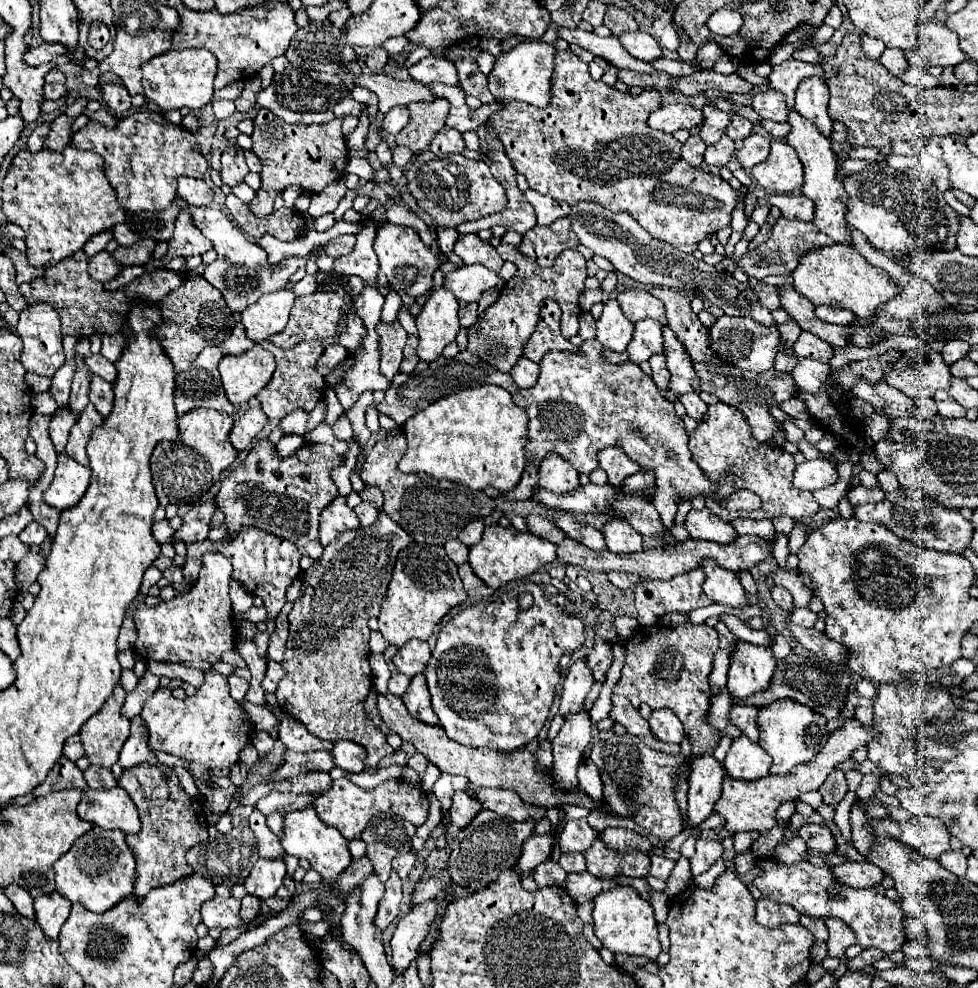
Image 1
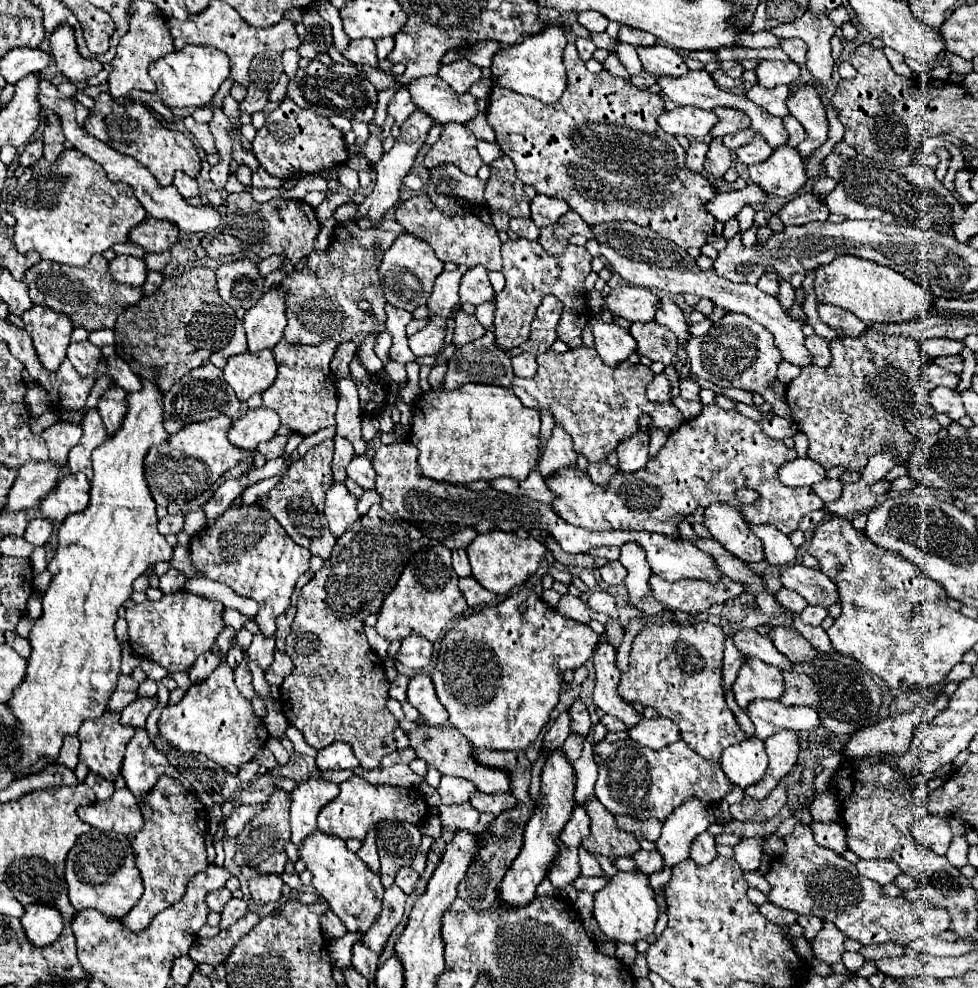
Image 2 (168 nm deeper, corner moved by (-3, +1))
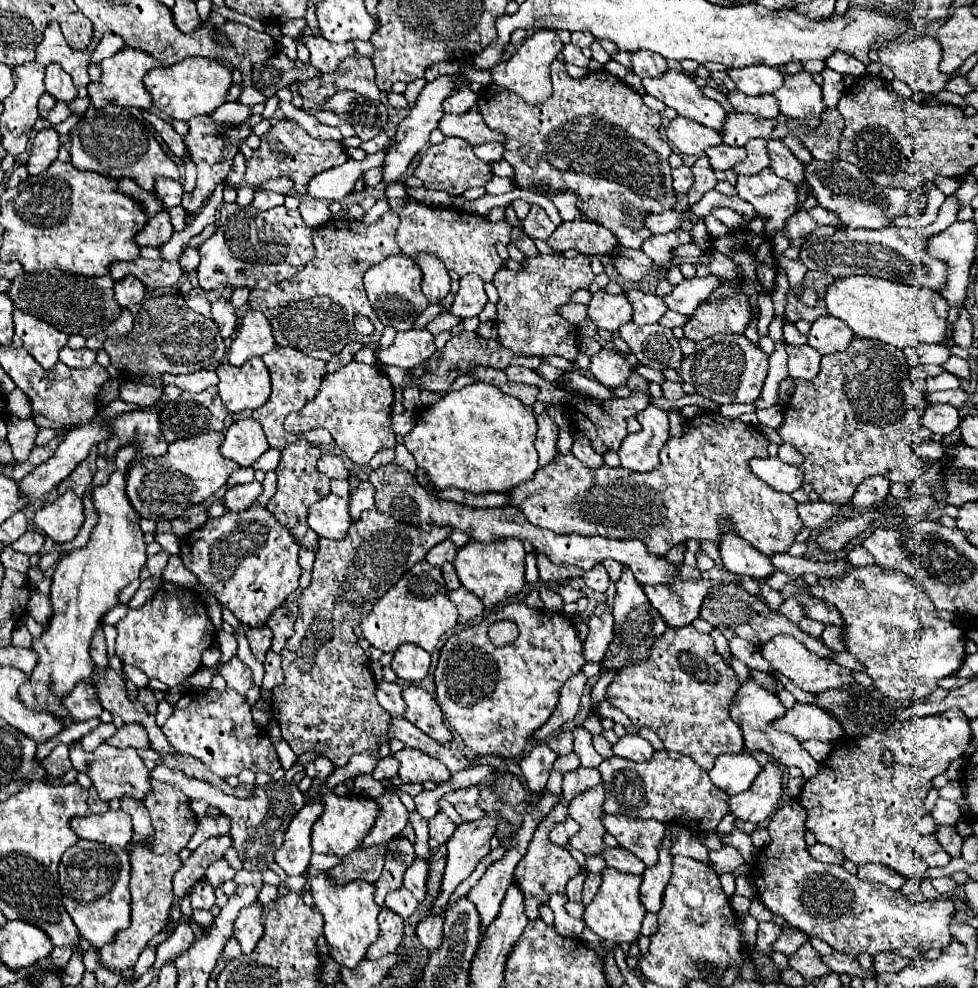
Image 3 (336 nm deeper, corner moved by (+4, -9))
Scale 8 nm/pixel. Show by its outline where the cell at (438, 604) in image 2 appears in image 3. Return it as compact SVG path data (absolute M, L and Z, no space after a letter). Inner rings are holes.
M426 560L414 564L372 608L372 612L360 622L364 638L382 652L394 652L400 644L412 642L432 652L438 638L458 624L458 610L448 600L448 588L442 578L440 566L430 566Z

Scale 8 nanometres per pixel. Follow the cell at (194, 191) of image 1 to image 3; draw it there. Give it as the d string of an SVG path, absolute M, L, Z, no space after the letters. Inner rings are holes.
M156 178L156 190L154 192L160 196L164 206L180 206L180 200L184 194L180 182L170 180L170 178Z

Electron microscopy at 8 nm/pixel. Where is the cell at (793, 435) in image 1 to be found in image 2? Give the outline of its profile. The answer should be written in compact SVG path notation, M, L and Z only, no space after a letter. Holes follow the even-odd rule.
M729 312L719 320L719 324L713 324L707 334L691 338L687 342L687 356L693 378L705 380L719 388L739 388L751 394L759 394L765 402L772 404L779 417L788 418L793 422L791 409L785 400L779 394L769 394L771 380L775 380L775 372L783 356L775 348L773 334L761 324L755 324L751 318L743 314Z

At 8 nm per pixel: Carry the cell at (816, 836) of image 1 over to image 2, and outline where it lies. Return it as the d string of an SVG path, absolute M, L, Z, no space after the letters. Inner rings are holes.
M813 822L811 828L813 828L815 842L819 846L829 848L829 850L835 850L837 854L843 854L847 850L847 844L845 844L845 828L841 824L837 824L837 822L829 822L829 824Z

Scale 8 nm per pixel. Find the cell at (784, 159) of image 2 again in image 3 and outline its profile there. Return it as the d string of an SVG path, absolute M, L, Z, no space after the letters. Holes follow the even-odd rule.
M770 168L754 176L736 178L738 196L756 208L756 214L766 218L766 234L774 234L786 224L786 218L796 212L798 188L786 178L776 176Z

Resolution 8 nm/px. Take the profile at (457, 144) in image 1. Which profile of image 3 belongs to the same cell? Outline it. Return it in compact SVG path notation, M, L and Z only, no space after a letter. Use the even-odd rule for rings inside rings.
M444 138L442 144L430 146L426 150L414 176L420 178L430 190L444 190L452 196L460 196L472 186L486 186L486 182L492 178L492 170L472 152L472 146L468 142L464 142L462 138Z

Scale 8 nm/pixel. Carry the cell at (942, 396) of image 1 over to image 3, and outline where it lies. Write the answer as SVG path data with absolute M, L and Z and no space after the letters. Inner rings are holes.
M928 404L924 410L920 426L932 430L934 434L948 434L958 428L960 414L954 406L950 404Z

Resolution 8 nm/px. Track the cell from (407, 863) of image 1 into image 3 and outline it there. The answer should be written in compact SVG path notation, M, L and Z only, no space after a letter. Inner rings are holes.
M402 886L402 888L398 888L398 890L388 892L384 904L406 920L408 916L412 916L412 914L416 912L416 904L418 904L418 902L416 902L414 894Z

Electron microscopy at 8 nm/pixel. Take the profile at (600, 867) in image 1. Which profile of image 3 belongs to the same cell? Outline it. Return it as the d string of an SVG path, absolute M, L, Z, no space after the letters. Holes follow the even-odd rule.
M602 784L588 788L580 792L572 802L570 802L570 816L580 824L580 832L570 840L570 846L580 850L582 854L602 854L604 846L604 834L606 828L602 824L602 800L604 800L604 788Z

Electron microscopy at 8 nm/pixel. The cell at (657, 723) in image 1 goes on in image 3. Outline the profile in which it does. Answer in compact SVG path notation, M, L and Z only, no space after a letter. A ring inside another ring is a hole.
M628 734L628 736L620 738L616 742L616 746L612 746L612 750L616 756L624 756L634 762L646 762L654 754L654 746L638 734L632 734L632 736Z

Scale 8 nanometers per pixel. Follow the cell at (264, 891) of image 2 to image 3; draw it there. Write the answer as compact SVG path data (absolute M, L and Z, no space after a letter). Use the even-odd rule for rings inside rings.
M260 902L244 906L238 912L238 918L234 922L234 938L238 938L244 954L250 954L262 938L262 914L264 906Z

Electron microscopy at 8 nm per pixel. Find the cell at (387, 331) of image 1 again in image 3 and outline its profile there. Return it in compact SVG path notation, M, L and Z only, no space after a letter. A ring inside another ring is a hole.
M442 312L442 314L438 314L434 320L430 320L426 328L432 332L432 336L438 336L440 332L450 330L452 326L458 326L458 324L460 324L460 318L456 318L456 316L450 314L450 312Z

